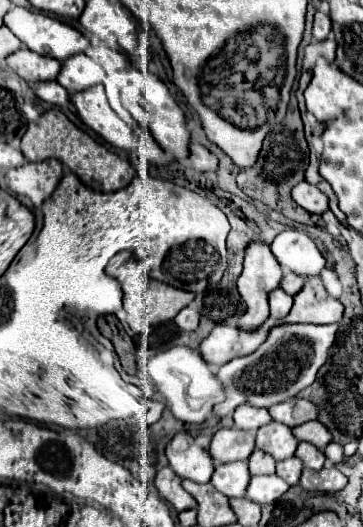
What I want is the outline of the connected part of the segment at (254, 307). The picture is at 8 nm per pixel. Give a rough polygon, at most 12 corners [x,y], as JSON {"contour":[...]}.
{"contour":[[262,242],[246,248],[238,292],[246,302],[240,328],[268,318],[268,294],[282,270]]}

